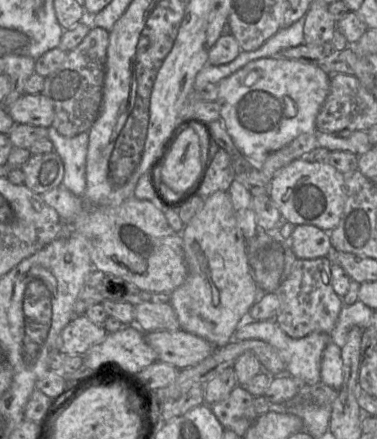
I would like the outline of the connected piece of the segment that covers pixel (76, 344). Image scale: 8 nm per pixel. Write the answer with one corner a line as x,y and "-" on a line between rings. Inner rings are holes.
86,315
75,316
60,335
63,354
85,355
93,345
103,340
108,332
103,325
93,323

